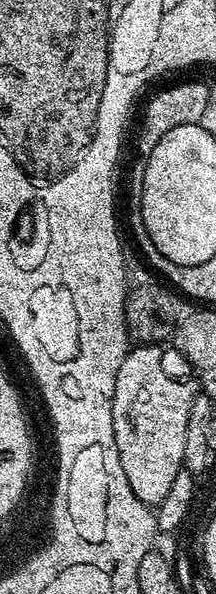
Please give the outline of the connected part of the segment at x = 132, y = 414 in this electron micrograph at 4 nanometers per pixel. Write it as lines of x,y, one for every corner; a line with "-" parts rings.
145,344
135,346
128,351
127,357
121,362
121,370
117,370
117,386
113,390
113,438
117,442
117,454
121,458
121,470
125,470
125,478
129,478
129,486
133,486
133,494
137,494
137,498
141,498
141,502
157,506
165,498
165,494
169,494
169,490
173,487
173,478
177,478
177,474
184,471
183,459
185,458
185,426
189,426
189,410
193,410
193,402
197,395
197,388
194,383
192,385
187,380
174,380
167,373
167,368
163,365
162,347
155,344

